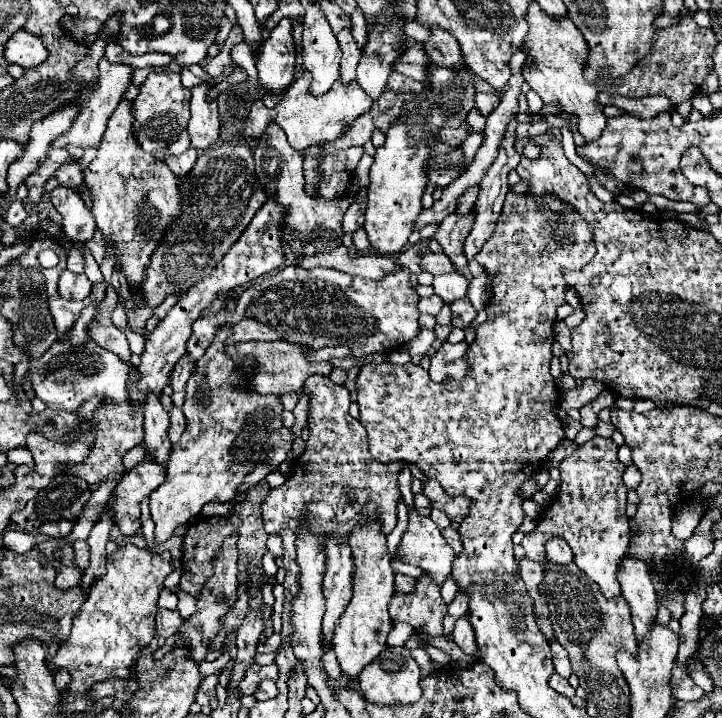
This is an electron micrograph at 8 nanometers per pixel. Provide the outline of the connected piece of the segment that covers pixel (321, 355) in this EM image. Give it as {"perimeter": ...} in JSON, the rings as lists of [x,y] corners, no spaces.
{"perimeter":[[[324,347],[324,349],[318,349],[318,351],[310,351],[308,353],[308,361],[330,361],[330,359],[336,359],[336,357],[352,357],[352,351],[346,349],[346,347]]]}

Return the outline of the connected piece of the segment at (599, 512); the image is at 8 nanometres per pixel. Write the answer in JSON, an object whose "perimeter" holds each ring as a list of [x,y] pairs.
{"perimeter":[[[594,437],[566,457],[558,469],[562,473],[558,493],[554,495],[546,513],[542,511],[544,517],[540,515],[536,529],[522,539],[526,557],[542,563],[544,543],[552,537],[562,537],[574,551],[574,563],[578,569],[600,585],[604,597],[622,597],[618,571],[628,553],[630,525],[626,517],[628,489],[622,481],[626,465],[618,461],[618,445],[612,439]]]}

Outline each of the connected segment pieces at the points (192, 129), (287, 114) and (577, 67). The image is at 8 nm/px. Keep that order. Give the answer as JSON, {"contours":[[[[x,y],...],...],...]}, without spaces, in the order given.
{"contours":[[[[200,83],[190,89],[192,119],[188,121],[188,133],[190,133],[190,145],[198,151],[210,147],[218,139],[218,129],[220,129],[218,103],[208,97],[210,89],[212,89],[210,83]]],[[[308,71],[302,73],[300,79],[292,81],[292,85],[288,87],[286,95],[282,97],[282,101],[274,107],[274,109],[268,109],[260,99],[256,99],[250,107],[250,113],[248,113],[248,119],[246,119],[246,129],[242,131],[246,137],[260,137],[266,129],[266,125],[270,121],[278,123],[286,135],[288,135],[288,143],[302,151],[310,145],[316,145],[316,143],[322,143],[322,141],[334,141],[338,139],[342,133],[348,131],[348,127],[360,117],[364,115],[366,111],[370,111],[372,107],[372,99],[364,93],[364,89],[360,89],[358,81],[354,79],[352,83],[344,85],[340,79],[332,85],[332,89],[322,95],[322,97],[314,97],[310,93],[310,81],[312,81],[312,75]]],[[[536,3],[530,5],[528,25],[528,41],[524,41],[520,49],[532,55],[536,65],[526,71],[526,83],[542,97],[544,105],[558,103],[562,111],[574,111],[580,119],[578,131],[584,135],[586,141],[596,141],[600,137],[600,129],[606,127],[606,115],[602,113],[604,107],[598,101],[596,87],[584,77],[590,53],[584,35],[574,27],[572,21],[560,21],[560,25],[556,25],[552,17],[544,17],[544,13],[540,13],[540,5]]]]}

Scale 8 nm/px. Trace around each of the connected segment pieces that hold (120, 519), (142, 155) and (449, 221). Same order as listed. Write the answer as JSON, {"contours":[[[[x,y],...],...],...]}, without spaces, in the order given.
{"contours":[[[[152,457],[138,463],[130,473],[124,473],[124,477],[116,485],[116,497],[114,497],[114,509],[116,509],[116,525],[120,527],[122,535],[134,535],[140,527],[140,501],[148,497],[158,485],[162,485],[166,477],[166,467],[156,463]]],[[[120,101],[108,119],[96,159],[84,169],[84,177],[92,191],[92,215],[96,225],[102,229],[106,241],[116,243],[116,255],[122,257],[122,269],[128,281],[136,285],[136,281],[144,277],[144,265],[148,265],[148,257],[152,255],[152,249],[156,249],[156,241],[162,241],[164,225],[180,213],[180,193],[176,175],[168,169],[168,165],[140,147],[132,123],[132,101]]],[[[476,207],[468,213],[468,215],[460,215],[460,213],[450,213],[438,227],[434,239],[442,245],[444,253],[448,253],[448,257],[452,257],[452,261],[456,261],[456,265],[460,265],[460,269],[464,269],[464,277],[470,281],[472,275],[468,271],[466,265],[466,255],[462,251],[464,239],[468,237],[472,223],[476,217]]]]}

